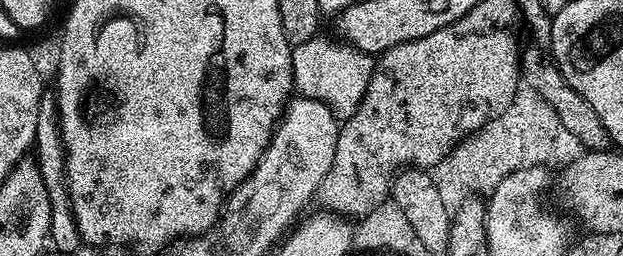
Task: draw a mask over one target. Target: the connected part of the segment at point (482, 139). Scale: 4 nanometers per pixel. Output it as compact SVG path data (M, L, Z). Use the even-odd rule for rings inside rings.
M522 88L517 97L495 119L486 123L478 133L467 137L433 166L431 172L435 187L450 211L456 211L471 197L488 195L507 175L527 167L548 165L548 157L555 150L553 141L565 141L566 133L559 117L535 90Z

